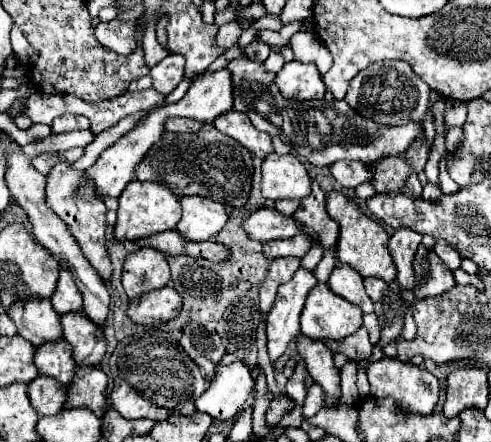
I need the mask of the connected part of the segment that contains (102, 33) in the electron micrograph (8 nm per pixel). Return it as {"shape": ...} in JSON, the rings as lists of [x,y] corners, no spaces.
{"shape":[[[139,20],[133,22],[101,22],[95,28],[97,40],[107,46],[109,50],[115,50],[117,54],[129,54],[135,48],[135,30],[141,26]]]}

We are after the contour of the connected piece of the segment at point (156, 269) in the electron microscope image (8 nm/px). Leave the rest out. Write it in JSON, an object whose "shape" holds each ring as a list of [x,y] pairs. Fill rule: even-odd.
{"shape":[[[139,248],[137,252],[127,254],[123,264],[123,288],[129,298],[165,288],[167,282],[169,264],[165,254],[153,248]]]}

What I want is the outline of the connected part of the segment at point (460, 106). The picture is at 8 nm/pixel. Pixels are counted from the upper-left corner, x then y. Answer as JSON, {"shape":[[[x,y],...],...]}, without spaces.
{"shape":[[[445,100],[445,124],[447,128],[451,126],[461,126],[467,118],[467,104],[459,100]]]}

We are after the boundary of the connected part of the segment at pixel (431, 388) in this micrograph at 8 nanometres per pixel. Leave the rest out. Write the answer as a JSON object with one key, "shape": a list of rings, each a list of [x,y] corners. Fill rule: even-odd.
{"shape":[[[383,356],[381,360],[377,360],[369,366],[367,376],[369,376],[369,384],[371,384],[371,396],[375,396],[375,398],[391,396],[397,402],[401,414],[405,414],[405,416],[411,416],[411,414],[429,416],[439,400],[439,388],[441,388],[439,380],[431,372],[417,368],[411,362],[401,362],[397,358]]]}

